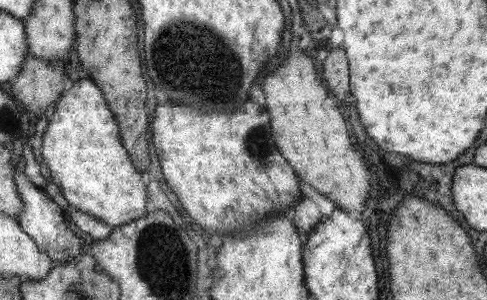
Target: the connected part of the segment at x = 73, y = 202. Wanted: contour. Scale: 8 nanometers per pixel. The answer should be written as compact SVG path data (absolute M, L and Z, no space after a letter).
M81 79L71 84L69 90L54 103L47 115L46 130L43 132L41 158L49 171L51 182L61 191L68 203L68 209L87 214L107 226L127 225L147 214L145 202L147 189L142 183L141 172L132 164L128 152L121 143L119 124L115 115L108 110L104 96L90 79Z

